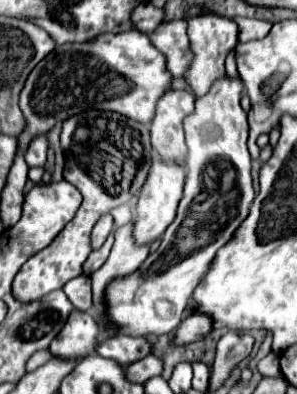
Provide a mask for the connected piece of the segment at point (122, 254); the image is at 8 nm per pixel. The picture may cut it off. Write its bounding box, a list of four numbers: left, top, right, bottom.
[91,225,149,337]

